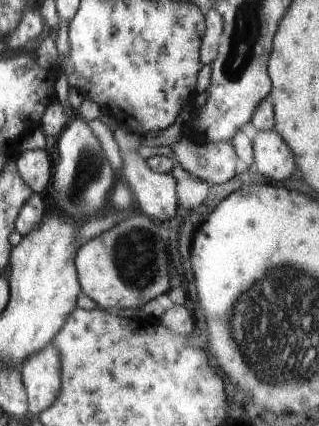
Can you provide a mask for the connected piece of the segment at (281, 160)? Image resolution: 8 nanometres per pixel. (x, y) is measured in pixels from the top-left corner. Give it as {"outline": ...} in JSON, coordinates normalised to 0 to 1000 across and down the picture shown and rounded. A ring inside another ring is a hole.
{"outline":[[[809,310],[790,329],[796,385],[790,397],[831,418],[881,427],[931,399],[918,362],[871,310]]]}

